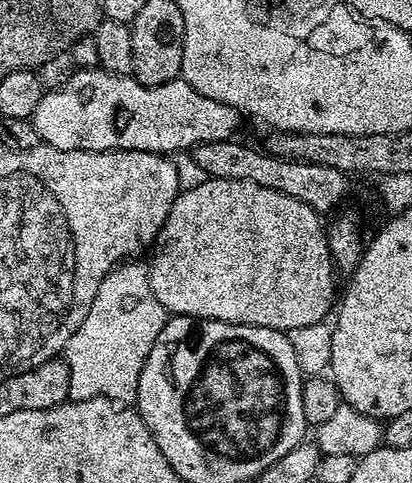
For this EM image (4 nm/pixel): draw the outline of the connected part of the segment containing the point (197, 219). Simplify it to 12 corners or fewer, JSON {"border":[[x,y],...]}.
{"border":[[251,181],[184,188],[166,312],[283,332],[337,287],[327,227]]}

